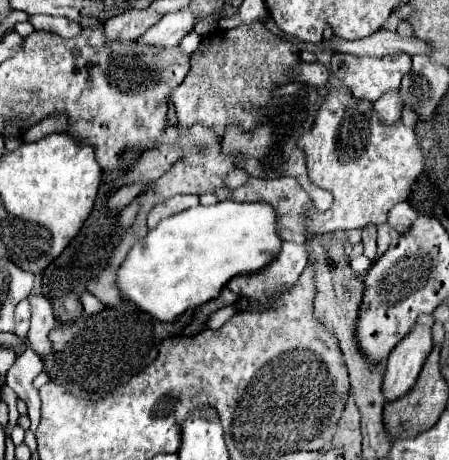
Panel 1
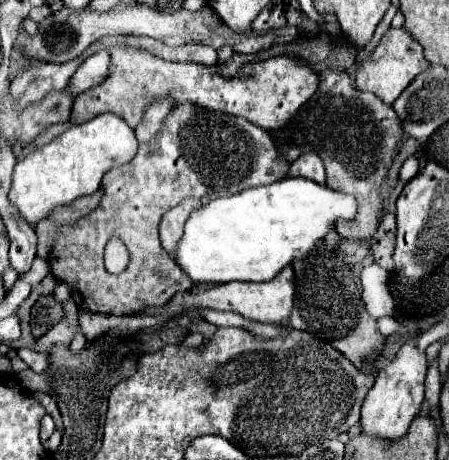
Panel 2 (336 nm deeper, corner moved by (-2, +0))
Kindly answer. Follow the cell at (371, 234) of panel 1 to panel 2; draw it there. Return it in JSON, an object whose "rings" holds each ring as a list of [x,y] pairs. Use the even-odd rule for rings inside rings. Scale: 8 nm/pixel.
{"rings":[[[386,214],[380,222],[380,228],[374,236],[372,244],[372,256],[378,266],[384,270],[392,270],[392,252],[394,252],[394,240],[396,240],[396,218],[394,214]]]}

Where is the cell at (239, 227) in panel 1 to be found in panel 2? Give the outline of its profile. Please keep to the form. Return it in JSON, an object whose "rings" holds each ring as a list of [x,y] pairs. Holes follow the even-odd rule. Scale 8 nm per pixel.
{"rings":[[[282,178],[234,196],[214,198],[194,210],[176,246],[174,262],[194,284],[268,282],[294,258],[306,256],[338,218],[352,220],[354,214],[352,196],[306,178]]]}

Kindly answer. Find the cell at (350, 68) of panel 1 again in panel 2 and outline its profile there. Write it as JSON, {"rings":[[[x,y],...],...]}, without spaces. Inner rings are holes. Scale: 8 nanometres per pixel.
{"rings":[[[390,28],[382,36],[372,56],[360,64],[356,72],[356,88],[362,92],[368,90],[376,94],[380,100],[384,100],[384,104],[392,104],[404,92],[404,88],[428,66],[430,64],[422,54],[422,46],[416,40],[412,40],[412,36],[404,28]]]}

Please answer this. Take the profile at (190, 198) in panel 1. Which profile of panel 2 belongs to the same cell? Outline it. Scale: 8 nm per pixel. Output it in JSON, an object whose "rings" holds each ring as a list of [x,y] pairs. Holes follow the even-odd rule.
{"rings":[[[188,198],[188,200],[182,200],[178,206],[174,206],[172,210],[168,210],[164,216],[162,216],[162,222],[160,222],[160,242],[162,242],[162,248],[172,256],[174,254],[174,248],[184,232],[184,222],[188,220],[190,212],[200,208],[202,202],[196,200],[196,198]]]}

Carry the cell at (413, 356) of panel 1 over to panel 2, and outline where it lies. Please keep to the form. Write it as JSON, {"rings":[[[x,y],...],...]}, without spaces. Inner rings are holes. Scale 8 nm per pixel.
{"rings":[[[408,342],[400,348],[394,360],[388,360],[382,370],[376,374],[376,382],[366,394],[366,400],[362,404],[362,430],[372,436],[382,436],[388,440],[398,440],[408,432],[408,426],[412,418],[418,414],[420,404],[424,402],[424,378],[428,370],[428,360],[422,350],[416,348],[416,344]]]}

